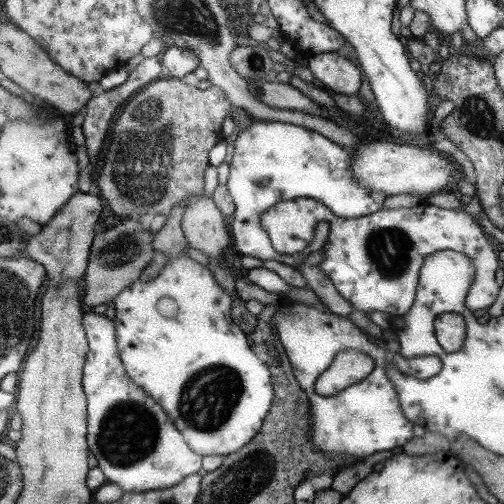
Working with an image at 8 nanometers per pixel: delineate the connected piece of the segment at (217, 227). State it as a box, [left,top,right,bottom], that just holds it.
[182,195,230,259]

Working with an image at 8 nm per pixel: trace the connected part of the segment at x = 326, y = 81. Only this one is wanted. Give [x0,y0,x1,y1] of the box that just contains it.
[308,52,362,95]

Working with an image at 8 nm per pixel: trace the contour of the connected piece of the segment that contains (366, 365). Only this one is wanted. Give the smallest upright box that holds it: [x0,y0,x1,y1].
[315,348,374,396]

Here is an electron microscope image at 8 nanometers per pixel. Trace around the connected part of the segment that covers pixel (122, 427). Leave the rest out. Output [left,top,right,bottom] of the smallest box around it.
[84,310,203,493]

